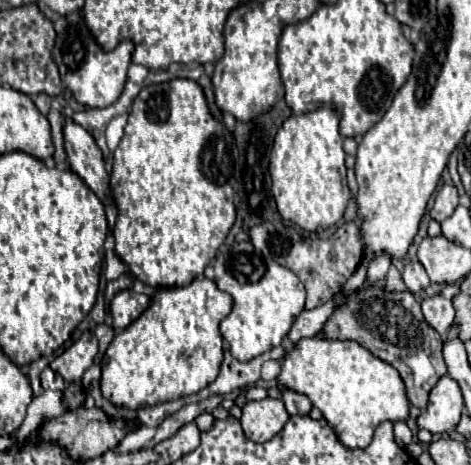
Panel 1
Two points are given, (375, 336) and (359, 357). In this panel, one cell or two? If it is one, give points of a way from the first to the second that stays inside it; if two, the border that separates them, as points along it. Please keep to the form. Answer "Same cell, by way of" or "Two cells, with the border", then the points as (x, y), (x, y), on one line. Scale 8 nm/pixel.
Two cells, with the border (323, 337), (328, 340), (353, 340), (366, 348), (376, 358), (391, 364), (396, 368), (400, 378), (404, 381), (406, 396), (411, 404)

